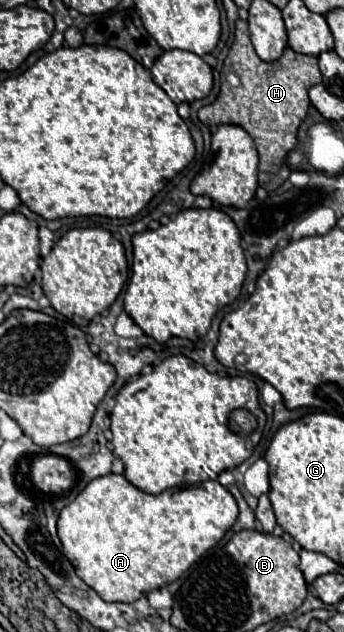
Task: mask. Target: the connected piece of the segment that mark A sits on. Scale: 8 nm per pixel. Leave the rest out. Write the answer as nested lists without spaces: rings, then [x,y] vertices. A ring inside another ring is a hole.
[[[103,475],[93,479],[59,513],[57,533],[63,555],[71,561],[77,575],[105,601],[133,603],[147,593],[179,579],[207,549],[211,549],[235,523],[237,503],[233,495],[215,479],[185,489],[167,489],[159,495],[145,493],[131,485],[123,475]]]

